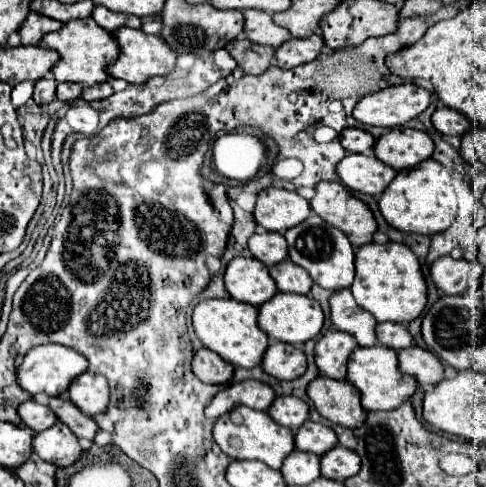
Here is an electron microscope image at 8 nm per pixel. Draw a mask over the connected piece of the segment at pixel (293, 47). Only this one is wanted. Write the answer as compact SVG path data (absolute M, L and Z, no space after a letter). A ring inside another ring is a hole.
M312 34L310 38L304 38L304 40L290 38L288 42L284 42L282 46L276 48L278 66L284 68L284 70L288 70L288 68L296 68L300 64L312 62L320 54L322 46L324 46L324 42L316 34Z

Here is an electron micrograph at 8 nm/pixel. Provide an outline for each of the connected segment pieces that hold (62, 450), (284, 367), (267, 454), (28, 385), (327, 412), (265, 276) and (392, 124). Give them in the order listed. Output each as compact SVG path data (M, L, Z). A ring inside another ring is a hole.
M56 422L54 426L36 434L32 446L42 460L54 466L72 466L82 456L78 438L64 422Z
M272 342L264 354L262 368L278 380L296 380L306 372L306 356L302 344Z
M238 406L232 412L220 416L214 424L214 440L224 454L234 460L260 460L274 470L280 470L284 458L296 448L294 432L276 424L266 412L256 412L248 406Z
M42 344L32 348L24 356L22 364L18 366L18 380L20 380L20 386L30 394L46 392L48 396L62 396L68 390L70 382L76 376L84 374L86 368L88 368L88 360L80 352L66 348L62 344Z
M320 374L308 386L308 396L320 416L346 428L364 424L366 410L360 404L360 392L348 380L332 380Z
M234 258L226 268L224 282L234 300L252 306L262 306L278 292L268 268L256 258Z
M416 84L384 88L362 98L354 108L354 118L366 126L396 128L418 118L432 102L432 92Z

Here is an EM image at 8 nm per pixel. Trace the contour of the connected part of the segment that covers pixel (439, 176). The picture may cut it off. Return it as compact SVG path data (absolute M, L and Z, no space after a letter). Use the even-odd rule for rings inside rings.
M424 160L412 170L400 172L378 200L384 220L402 232L434 236L450 228L456 218L456 192L452 188L450 172L436 160Z

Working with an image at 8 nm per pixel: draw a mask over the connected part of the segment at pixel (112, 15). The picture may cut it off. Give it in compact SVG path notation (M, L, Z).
M96 6L92 12L92 18L96 20L98 26L102 26L108 32L114 32L116 28L128 26L128 28L140 28L140 18L132 14L120 14L120 12L110 12L104 6Z

